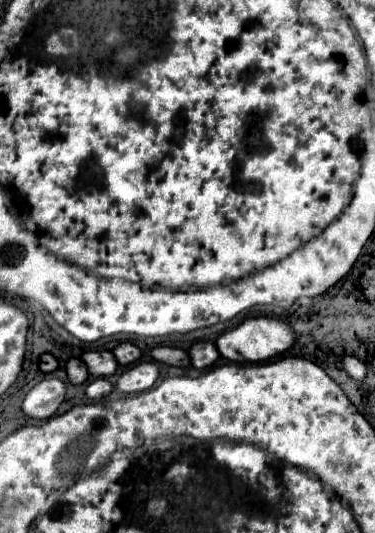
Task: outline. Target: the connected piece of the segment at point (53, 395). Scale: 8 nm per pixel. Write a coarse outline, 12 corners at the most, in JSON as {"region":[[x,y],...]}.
{"region":[[45,378],[23,400],[23,412],[51,418],[65,400],[65,384]]}

